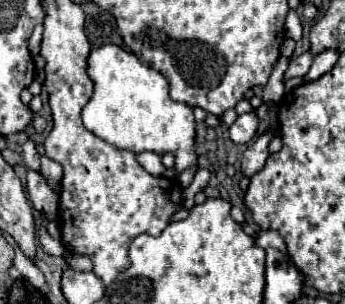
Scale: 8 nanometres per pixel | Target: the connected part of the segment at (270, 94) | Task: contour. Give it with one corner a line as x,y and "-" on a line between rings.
278,60
272,74
270,74
270,80
268,84
264,86
264,100
272,100
272,102
280,102
282,96
284,96
284,82
282,82
282,76
288,68
288,60

